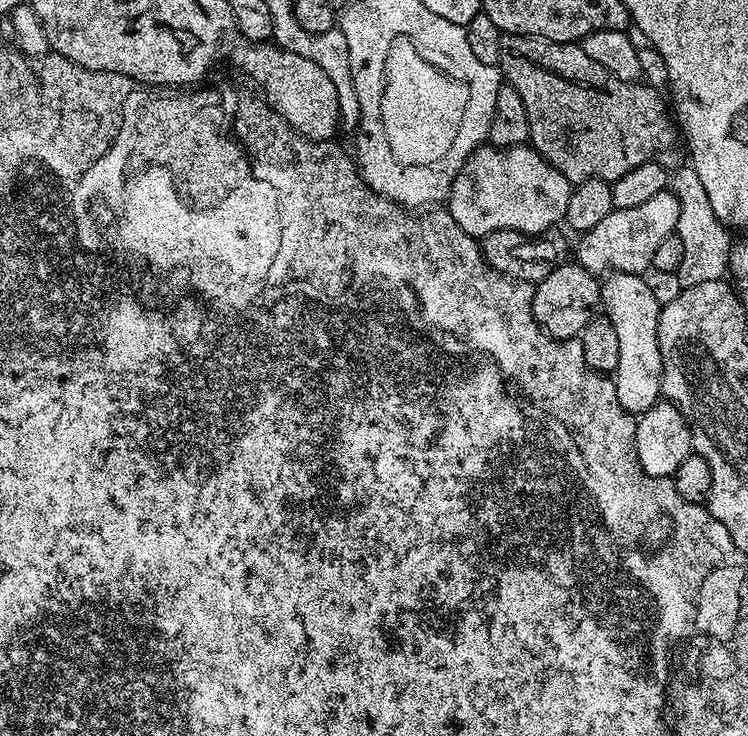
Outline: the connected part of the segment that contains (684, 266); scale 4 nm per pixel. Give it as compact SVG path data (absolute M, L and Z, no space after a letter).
M684 164L675 169L670 180L670 190L680 204L675 235L682 239L683 244L682 263L674 274L675 279L679 280L678 284L683 288L723 279L729 269L732 237L728 234L729 229L714 214L706 189L691 164Z

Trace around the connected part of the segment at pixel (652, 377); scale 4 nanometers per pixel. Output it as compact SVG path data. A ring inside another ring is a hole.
M613 272L600 286L603 315L608 316L618 337L618 364L614 371L618 402L629 414L641 414L654 407L661 399L664 387L662 350L658 342L662 300L652 293L644 279L643 275L634 272Z

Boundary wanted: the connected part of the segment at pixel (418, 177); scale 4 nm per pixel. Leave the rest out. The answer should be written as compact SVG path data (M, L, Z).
M378 142L378 144L360 144L354 151L354 159L360 176L367 182L369 188L380 196L385 196L387 200L392 200L405 210L420 210L425 206L436 206L442 200L440 188L447 189L451 185L454 176L448 173L448 156L439 158L431 163L408 163L396 156L394 148L390 148L388 143Z

